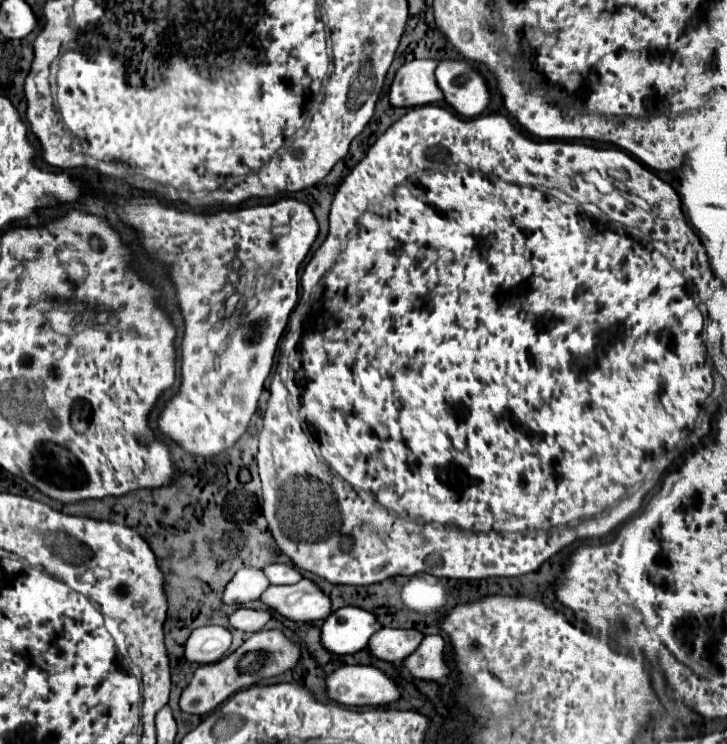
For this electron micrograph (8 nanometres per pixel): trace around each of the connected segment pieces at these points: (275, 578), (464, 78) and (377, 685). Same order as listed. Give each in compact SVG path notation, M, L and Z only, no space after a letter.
M280 563L264 567L264 575L268 577L270 585L292 585L292 583L298 583L302 579L298 569L288 567L288 565L280 565Z
M440 61L436 83L444 93L444 101L462 117L478 117L490 101L484 77L466 61Z
M342 665L326 675L326 693L348 707L386 705L400 699L400 689L380 669L370 665Z

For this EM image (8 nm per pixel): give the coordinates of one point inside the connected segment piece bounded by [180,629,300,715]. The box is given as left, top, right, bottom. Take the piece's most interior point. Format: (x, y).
(267, 653)

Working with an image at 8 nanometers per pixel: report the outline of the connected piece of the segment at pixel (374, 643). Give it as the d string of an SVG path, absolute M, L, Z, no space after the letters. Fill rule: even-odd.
M382 627L380 631L374 633L372 641L368 641L366 649L376 659L396 663L396 661L406 659L412 651L416 651L422 637L424 635L418 633L416 629L386 629L386 627Z

